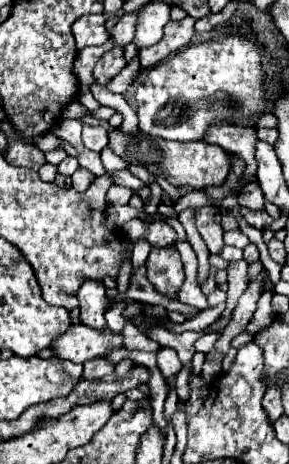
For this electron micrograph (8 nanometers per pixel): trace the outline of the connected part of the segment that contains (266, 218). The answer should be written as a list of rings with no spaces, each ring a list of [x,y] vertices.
[[[241,208],[241,214],[243,214],[243,218],[245,218],[251,226],[255,226],[255,228],[259,228],[259,230],[273,222],[273,220],[271,220],[271,216],[269,216],[265,210],[263,210],[263,212],[249,212],[249,210]]]

